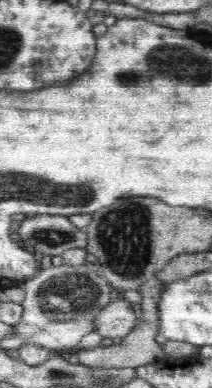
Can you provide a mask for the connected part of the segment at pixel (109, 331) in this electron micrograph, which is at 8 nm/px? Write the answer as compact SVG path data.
M119 298L98 312L94 318L95 330L105 338L123 338L138 323L129 301Z

